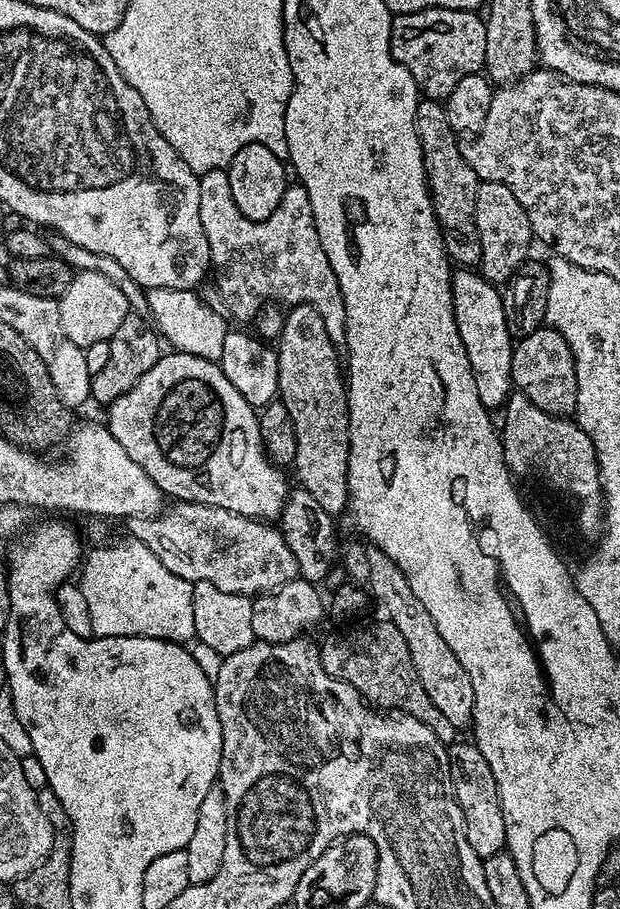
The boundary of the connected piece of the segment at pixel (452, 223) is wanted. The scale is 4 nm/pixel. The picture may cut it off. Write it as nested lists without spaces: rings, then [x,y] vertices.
[[[421,99],[416,108],[416,129],[424,155],[424,172],[428,175],[428,189],[432,195],[434,214],[438,218],[438,226],[444,239],[444,248],[457,265],[479,265],[482,246],[478,238],[474,198],[480,181],[476,179],[474,170],[470,170],[466,162],[461,141],[456,141],[459,140],[458,134],[450,126],[441,101]]]

